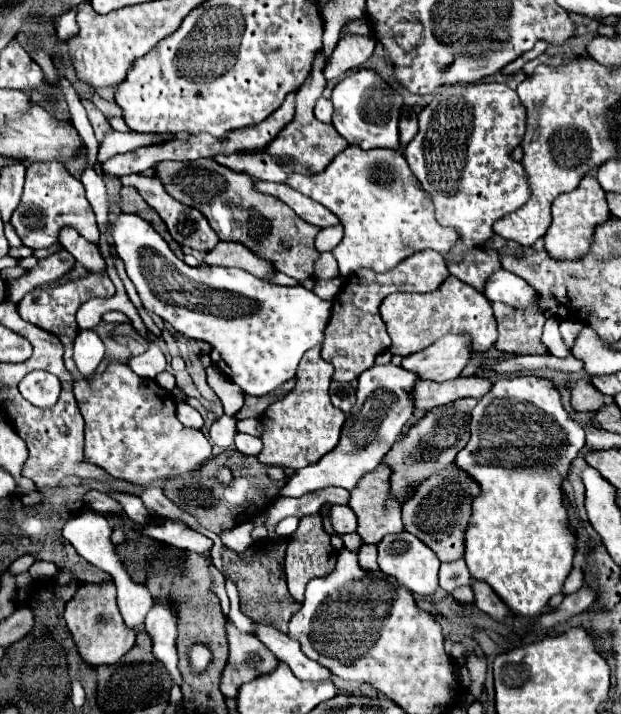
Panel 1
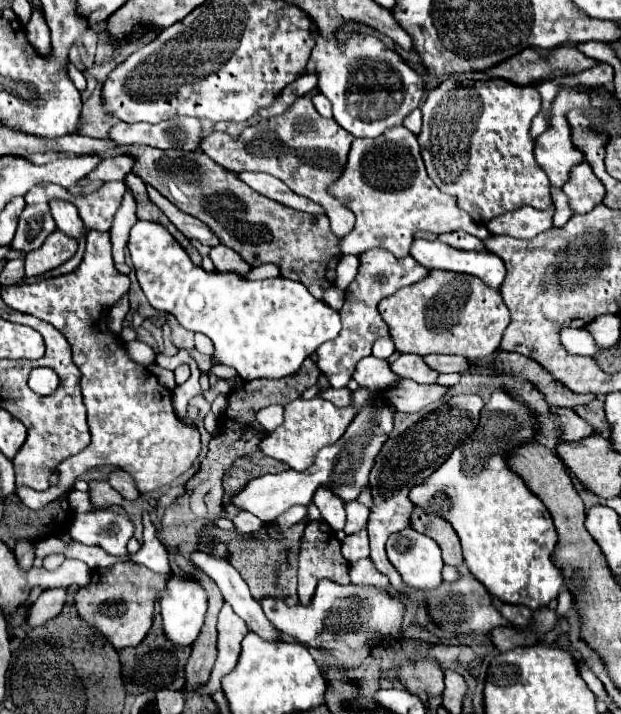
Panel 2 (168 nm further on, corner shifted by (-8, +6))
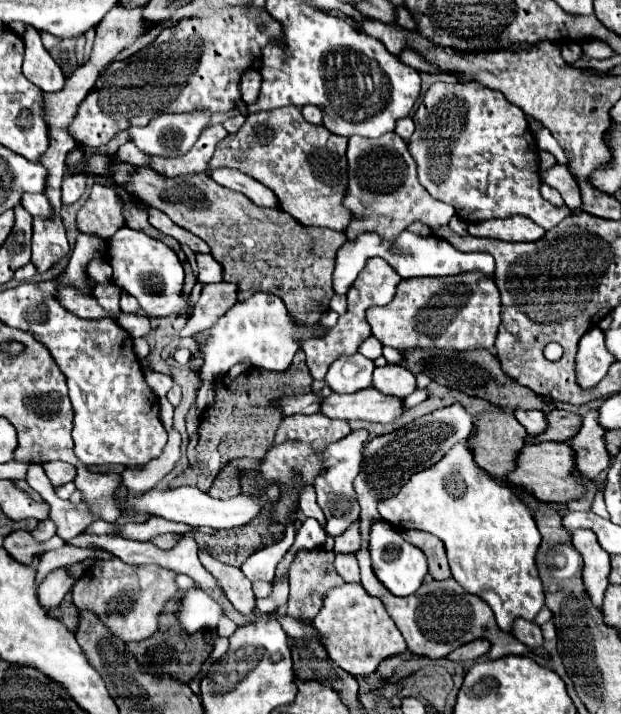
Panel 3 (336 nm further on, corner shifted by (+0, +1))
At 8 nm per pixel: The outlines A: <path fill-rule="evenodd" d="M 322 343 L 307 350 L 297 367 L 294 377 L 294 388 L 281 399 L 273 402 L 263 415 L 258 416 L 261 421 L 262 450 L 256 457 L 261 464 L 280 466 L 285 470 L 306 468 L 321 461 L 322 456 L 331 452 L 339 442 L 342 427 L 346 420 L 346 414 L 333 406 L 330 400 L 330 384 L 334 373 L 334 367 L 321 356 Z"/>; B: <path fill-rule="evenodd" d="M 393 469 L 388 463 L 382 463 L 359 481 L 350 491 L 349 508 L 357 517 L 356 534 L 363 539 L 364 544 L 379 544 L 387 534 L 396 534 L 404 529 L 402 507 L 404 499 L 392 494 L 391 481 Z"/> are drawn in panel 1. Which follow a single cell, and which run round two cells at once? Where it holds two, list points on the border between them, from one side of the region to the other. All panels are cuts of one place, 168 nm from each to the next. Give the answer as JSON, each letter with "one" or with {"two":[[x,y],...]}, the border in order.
{"A":"one","B":"one"}

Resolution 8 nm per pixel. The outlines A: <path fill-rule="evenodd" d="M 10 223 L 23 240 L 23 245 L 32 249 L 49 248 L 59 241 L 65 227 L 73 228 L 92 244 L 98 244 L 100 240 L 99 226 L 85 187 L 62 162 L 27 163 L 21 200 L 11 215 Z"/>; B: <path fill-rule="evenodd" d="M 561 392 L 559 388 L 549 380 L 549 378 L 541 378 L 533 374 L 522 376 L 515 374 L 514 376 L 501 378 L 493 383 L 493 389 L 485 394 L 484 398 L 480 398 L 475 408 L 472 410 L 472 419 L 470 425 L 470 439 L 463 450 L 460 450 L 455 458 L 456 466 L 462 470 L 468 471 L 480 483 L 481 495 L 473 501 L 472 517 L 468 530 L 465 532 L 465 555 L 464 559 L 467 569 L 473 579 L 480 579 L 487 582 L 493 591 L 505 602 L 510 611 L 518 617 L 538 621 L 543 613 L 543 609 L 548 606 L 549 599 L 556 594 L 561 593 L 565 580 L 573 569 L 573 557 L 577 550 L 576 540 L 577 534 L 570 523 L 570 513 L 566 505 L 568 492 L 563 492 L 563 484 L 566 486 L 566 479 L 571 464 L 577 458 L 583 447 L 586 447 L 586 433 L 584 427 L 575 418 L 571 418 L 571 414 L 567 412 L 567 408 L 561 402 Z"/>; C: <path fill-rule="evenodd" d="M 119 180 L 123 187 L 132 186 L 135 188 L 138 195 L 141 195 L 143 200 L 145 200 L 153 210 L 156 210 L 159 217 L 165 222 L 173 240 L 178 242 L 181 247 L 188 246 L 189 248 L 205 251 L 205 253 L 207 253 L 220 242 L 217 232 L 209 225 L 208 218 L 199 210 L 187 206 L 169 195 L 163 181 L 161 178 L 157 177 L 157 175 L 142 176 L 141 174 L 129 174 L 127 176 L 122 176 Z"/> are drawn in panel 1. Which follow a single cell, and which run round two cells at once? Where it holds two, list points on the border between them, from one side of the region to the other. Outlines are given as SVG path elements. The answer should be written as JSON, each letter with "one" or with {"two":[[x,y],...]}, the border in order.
{"A":"one","B":"one","C":"one"}

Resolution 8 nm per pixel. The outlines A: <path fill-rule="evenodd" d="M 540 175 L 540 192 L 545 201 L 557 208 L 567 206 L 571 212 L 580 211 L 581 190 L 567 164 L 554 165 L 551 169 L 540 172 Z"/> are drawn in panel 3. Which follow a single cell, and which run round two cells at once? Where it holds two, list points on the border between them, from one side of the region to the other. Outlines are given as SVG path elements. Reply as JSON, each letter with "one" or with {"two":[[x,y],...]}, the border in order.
{"A":{"two":[[542,183],[544,182],[552,186],[560,194],[566,205]]}}

